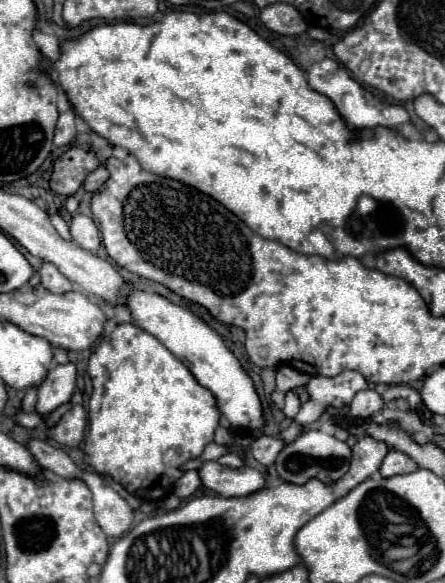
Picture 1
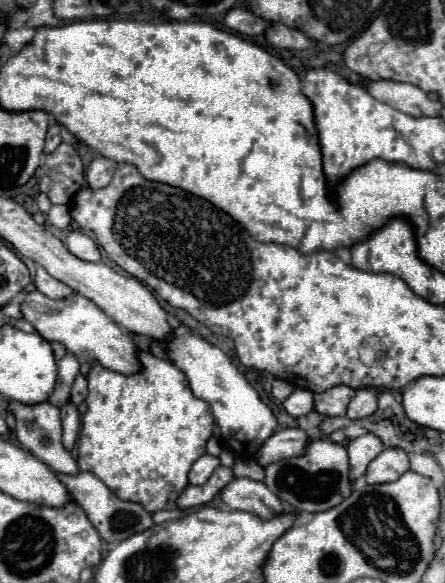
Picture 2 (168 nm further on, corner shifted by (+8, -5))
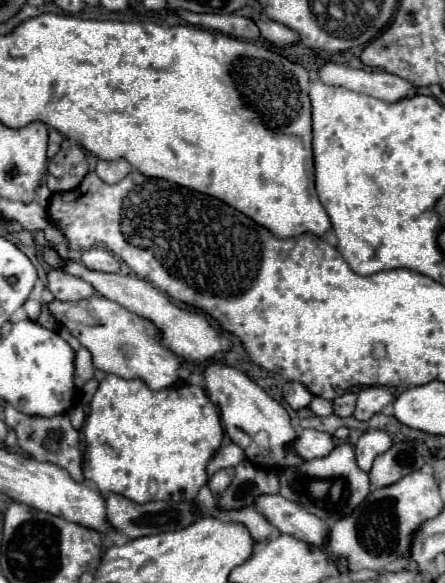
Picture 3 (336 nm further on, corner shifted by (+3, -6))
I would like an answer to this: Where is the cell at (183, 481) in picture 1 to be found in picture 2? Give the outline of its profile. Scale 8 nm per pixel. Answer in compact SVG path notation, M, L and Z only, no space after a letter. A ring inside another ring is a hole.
M203 454L189 472L189 484L205 484L213 470L219 466L219 458L211 454Z

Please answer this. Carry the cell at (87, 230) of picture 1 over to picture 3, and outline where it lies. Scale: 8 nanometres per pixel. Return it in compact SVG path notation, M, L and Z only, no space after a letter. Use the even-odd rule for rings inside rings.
M94 247L94 249L82 251L82 263L88 269L96 269L96 271L106 271L106 273L118 273L120 271L118 259L110 251L106 251L104 247Z

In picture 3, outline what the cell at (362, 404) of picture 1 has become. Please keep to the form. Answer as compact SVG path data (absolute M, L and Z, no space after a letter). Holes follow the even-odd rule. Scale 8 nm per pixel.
M364 387L358 393L358 403L354 411L354 419L368 421L372 415L380 413L382 407L394 401L394 395L384 387Z

